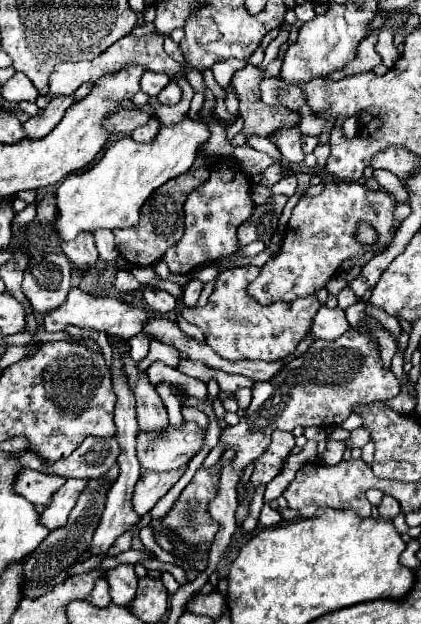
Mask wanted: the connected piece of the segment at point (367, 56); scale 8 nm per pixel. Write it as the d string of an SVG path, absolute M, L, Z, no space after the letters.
M370 33L356 49L356 57L354 61L350 61L346 67L342 67L340 71L334 71L330 75L326 75L326 79L332 79L332 81L338 81L338 79L344 79L344 77L352 77L352 75L358 75L358 73L368 73L372 71L376 65L380 65L380 55L376 53L376 33Z

